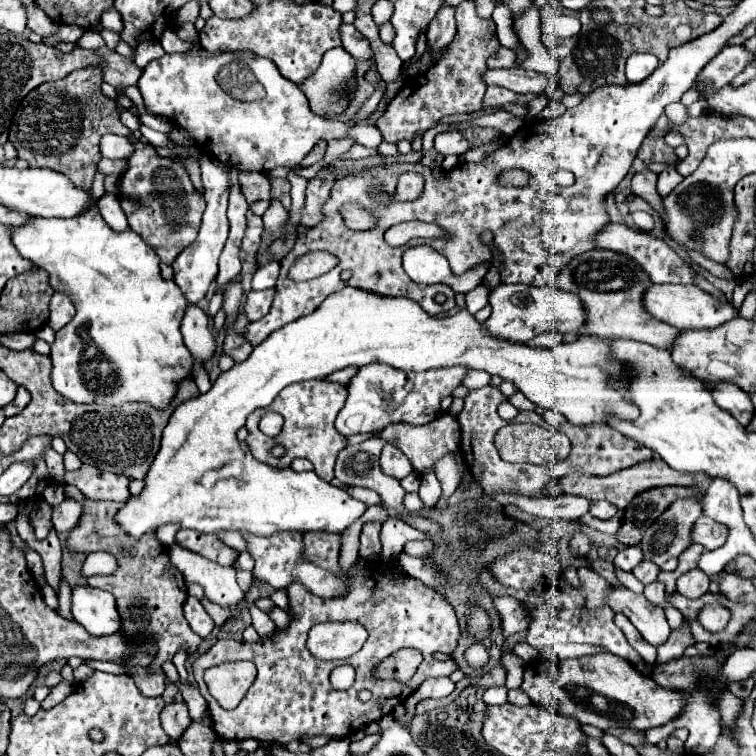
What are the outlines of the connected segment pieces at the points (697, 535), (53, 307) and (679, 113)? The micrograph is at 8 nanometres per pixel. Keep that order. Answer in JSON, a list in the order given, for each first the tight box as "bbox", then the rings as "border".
[{"bbox":[692,516,728,550],"border":[[[700,516],[692,528],[692,542],[702,544],[706,550],[720,548],[728,538],[728,528],[720,526],[720,522],[712,522],[708,516]]]},{"bbox":[48,292,74,332],"border":[[[54,292],[52,300],[50,300],[48,326],[58,332],[62,326],[66,326],[72,320],[72,314],[74,314],[74,304],[70,302],[70,298],[66,294]]]},{"bbox":[664,102,690,124],"border":[[[676,102],[676,104],[666,106],[664,114],[668,116],[668,120],[670,120],[672,124],[680,124],[680,122],[684,122],[684,120],[688,120],[688,118],[690,118],[688,108],[686,108],[682,102]]]}]

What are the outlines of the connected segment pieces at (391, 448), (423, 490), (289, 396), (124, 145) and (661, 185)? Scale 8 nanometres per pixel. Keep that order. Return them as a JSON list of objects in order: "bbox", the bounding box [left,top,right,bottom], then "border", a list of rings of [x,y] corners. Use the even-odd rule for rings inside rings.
[{"bbox":[380,442,412,480],"border":[[[386,442],[382,454],[380,454],[380,466],[386,474],[402,480],[404,476],[408,476],[412,472],[412,466],[408,462],[408,458],[404,456],[402,450],[396,450],[396,446],[392,442]]]},{"bbox":[418,472,442,510],"border":[[[434,472],[422,474],[422,486],[418,490],[418,496],[424,502],[424,510],[430,510],[438,502],[440,494],[442,494],[442,488],[440,488],[440,482],[438,482],[436,474]]]},{"bbox":[246,380,346,482],"border":[[[312,380],[312,382],[298,382],[288,386],[284,392],[280,392],[280,398],[276,398],[272,402],[272,406],[268,408],[260,408],[256,410],[250,418],[248,418],[248,430],[250,436],[246,438],[246,444],[250,446],[254,458],[258,458],[260,462],[272,464],[272,466],[290,466],[290,462],[300,456],[300,458],[308,458],[314,464],[316,474],[330,482],[334,478],[334,462],[338,452],[346,446],[346,438],[338,434],[338,430],[334,428],[334,420],[338,416],[338,412],[342,410],[346,402],[346,386],[342,384],[332,384],[332,382],[324,382],[324,380]],[[266,412],[278,412],[284,416],[284,426],[282,432],[274,438],[266,436],[260,432],[258,422]],[[268,444],[282,444],[282,448],[286,450],[284,456],[276,458],[268,452]]]},{"bbox":[100,134,134,158],"border":[[[104,134],[104,138],[100,140],[100,152],[104,158],[128,158],[132,150],[134,150],[132,142],[128,142],[128,138],[124,136]]]},{"bbox":[658,168,682,196],"border":[[[666,168],[666,170],[660,172],[660,176],[658,176],[658,194],[660,194],[660,196],[670,194],[670,192],[676,188],[676,184],[680,184],[680,182],[682,182],[682,176],[680,176],[674,168]]]}]

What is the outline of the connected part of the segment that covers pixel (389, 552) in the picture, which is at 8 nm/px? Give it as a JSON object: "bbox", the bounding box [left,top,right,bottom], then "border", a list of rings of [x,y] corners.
{"bbox":[380,518,426,558],"border":[[[388,518],[384,524],[382,524],[382,534],[380,534],[380,540],[382,540],[382,554],[380,558],[394,558],[400,554],[400,548],[408,542],[408,540],[424,540],[426,538],[426,532],[422,530],[416,530],[412,526],[408,526],[406,522],[398,520],[398,518]]]}

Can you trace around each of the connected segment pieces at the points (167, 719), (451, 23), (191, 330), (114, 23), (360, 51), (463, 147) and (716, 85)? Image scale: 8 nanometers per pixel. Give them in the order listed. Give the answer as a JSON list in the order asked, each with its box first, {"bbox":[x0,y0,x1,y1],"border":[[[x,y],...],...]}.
[{"bbox":[160,704,192,740],"border":[[[168,704],[162,714],[160,714],[160,720],[162,720],[162,728],[164,732],[172,738],[172,740],[178,740],[182,736],[182,732],[192,724],[190,716],[188,716],[188,708],[186,704]]]},{"bbox":[426,4,456,50],"border":[[[444,4],[436,18],[430,22],[428,30],[426,30],[426,36],[428,36],[428,46],[432,50],[440,50],[440,48],[446,48],[454,36],[456,36],[456,18],[454,18],[454,6],[448,6]]]},{"bbox":[182,304,216,362],"border":[[[188,304],[188,310],[182,318],[182,336],[186,348],[192,352],[196,360],[206,362],[214,356],[216,342],[208,328],[208,314],[200,306]]]},{"bbox":[102,8,124,34],"border":[[[112,8],[112,10],[108,10],[108,12],[102,16],[102,26],[104,26],[106,30],[118,32],[118,34],[120,34],[120,30],[124,28],[122,18],[120,18],[120,14],[116,14],[116,10],[114,10],[114,8]]]},{"bbox":[340,24,372,60],"border":[[[342,24],[340,26],[340,38],[342,38],[342,46],[348,54],[352,54],[358,60],[370,60],[372,50],[368,40],[354,28],[354,24]]]},{"bbox":[434,130,470,156],"border":[[[448,130],[436,136],[434,148],[442,154],[442,156],[450,156],[450,154],[460,156],[462,152],[466,152],[466,150],[470,148],[470,144],[462,138],[462,134],[460,134],[458,130]]]},{"bbox":[700,46,754,90],"border":[[[726,46],[722,52],[718,52],[700,72],[700,80],[708,80],[714,90],[720,90],[722,86],[730,84],[732,78],[744,70],[746,62],[750,62],[754,54],[744,50],[744,46]]]}]

